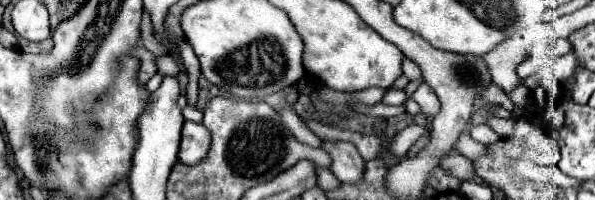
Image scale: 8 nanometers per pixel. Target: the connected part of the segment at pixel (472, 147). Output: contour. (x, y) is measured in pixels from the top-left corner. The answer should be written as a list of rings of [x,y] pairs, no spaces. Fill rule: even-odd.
[[[466,131],[457,140],[455,149],[473,162],[487,152],[486,146],[475,142]]]

